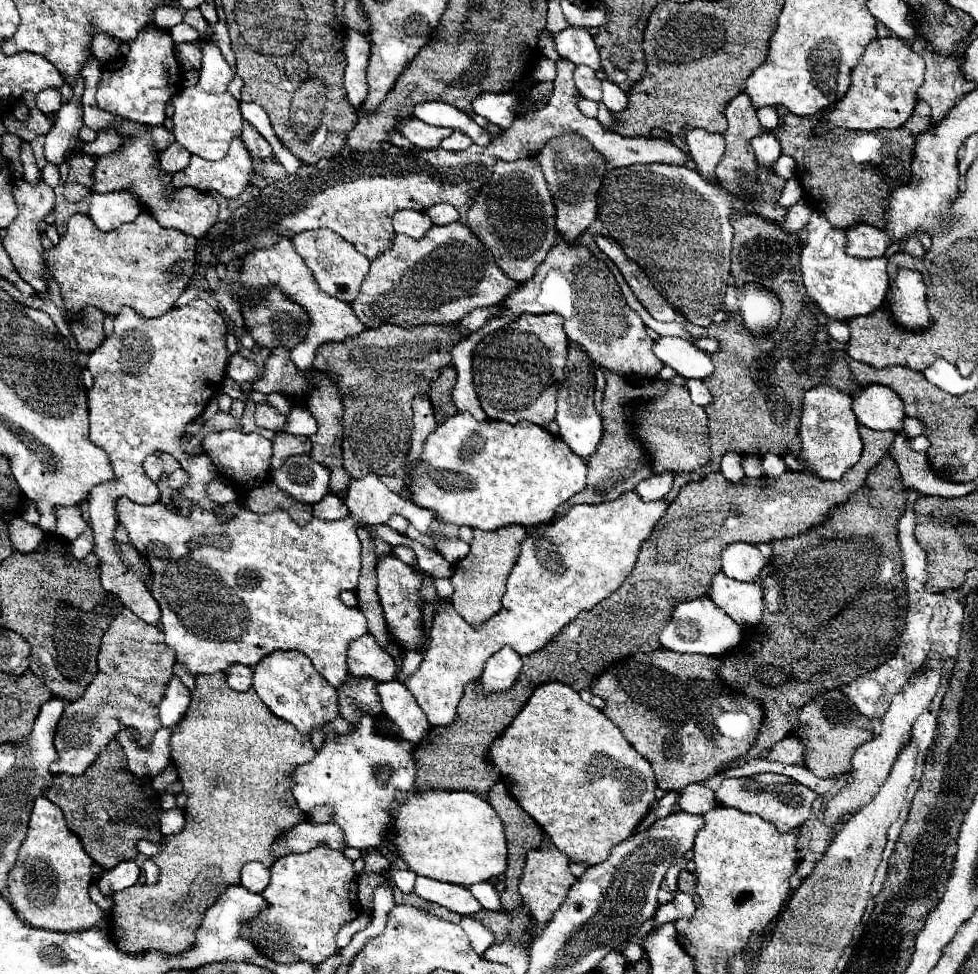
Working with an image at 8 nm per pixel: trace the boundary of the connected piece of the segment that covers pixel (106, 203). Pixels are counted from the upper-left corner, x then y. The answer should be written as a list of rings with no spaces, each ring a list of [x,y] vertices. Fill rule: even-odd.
[[[115,191],[107,195],[91,195],[89,217],[101,231],[115,231],[123,223],[133,221],[141,213],[141,207],[131,191]]]

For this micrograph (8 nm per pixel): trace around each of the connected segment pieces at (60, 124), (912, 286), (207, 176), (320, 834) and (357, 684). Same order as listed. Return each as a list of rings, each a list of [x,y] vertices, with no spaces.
[[[79,73],[75,77],[75,83],[71,85],[73,97],[61,105],[61,109],[55,113],[53,127],[45,137],[45,157],[51,163],[61,163],[79,143],[79,129],[83,127],[83,105],[81,97],[85,91],[85,79]]]
[[[899,267],[887,287],[883,309],[907,331],[923,331],[933,319],[927,307],[927,285],[919,271]]]
[[[239,137],[239,139],[231,141],[229,153],[221,161],[207,161],[207,159],[201,159],[197,155],[191,155],[189,165],[183,171],[173,175],[173,185],[189,185],[189,187],[195,187],[201,191],[217,191],[223,197],[239,197],[255,173],[257,173],[255,159]]]
[[[299,823],[299,827],[291,831],[291,835],[285,835],[283,839],[279,839],[279,843],[275,843],[275,855],[283,857],[289,853],[303,853],[319,845],[327,845],[329,849],[339,851],[345,849],[343,833],[339,831],[339,827],[335,827],[335,823]]]
[[[347,675],[345,683],[337,687],[341,717],[345,717],[351,725],[355,725],[363,713],[369,713],[373,717],[381,715],[381,701],[375,687],[377,681],[373,679]]]

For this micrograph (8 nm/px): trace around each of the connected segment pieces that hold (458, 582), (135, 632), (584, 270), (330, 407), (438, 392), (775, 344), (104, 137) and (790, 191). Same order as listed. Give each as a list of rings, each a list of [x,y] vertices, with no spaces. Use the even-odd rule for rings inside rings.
[[[503,527],[503,531],[475,531],[471,541],[471,551],[465,559],[455,563],[453,583],[453,609],[463,615],[471,627],[481,627],[493,617],[501,607],[501,597],[505,595],[505,581],[521,553],[521,543],[527,539],[525,527]]]
[[[123,609],[103,635],[97,663],[99,671],[81,699],[65,703],[55,733],[55,747],[59,753],[59,761],[51,765],[55,775],[81,775],[123,727],[133,727],[139,733],[137,745],[143,749],[151,745],[155,731],[161,729],[159,703],[165,697],[165,687],[173,677],[175,665],[175,651],[165,645],[161,629],[145,623],[133,611]]]
[[[559,233],[555,247],[537,267],[535,277],[503,301],[503,315],[517,319],[523,313],[561,315],[569,341],[581,345],[597,365],[623,375],[629,383],[633,383],[635,377],[657,377],[663,369],[663,363],[651,351],[653,339],[647,335],[641,317],[627,307],[607,263],[595,257],[587,245],[577,241],[567,243]]]
[[[319,375],[319,385],[307,397],[307,409],[313,413],[313,417],[319,425],[319,431],[311,437],[311,443],[313,443],[311,457],[329,469],[329,473],[331,473],[329,493],[343,499],[347,495],[347,483],[351,481],[351,477],[343,469],[343,459],[341,459],[341,431],[343,431],[341,429],[341,413],[343,413],[343,407],[341,407],[341,397],[339,397],[339,391],[337,391],[333,377]]]
[[[447,365],[439,371],[439,377],[429,387],[429,399],[435,411],[437,423],[443,423],[447,417],[457,413],[457,407],[451,401],[451,389],[455,385],[455,379],[457,379],[457,371],[451,365]]]
[[[733,213],[731,225],[735,229],[733,235],[733,251],[731,251],[731,275],[735,277],[737,285],[743,285],[745,281],[755,281],[761,287],[771,289],[781,301],[783,301],[783,315],[779,321],[779,327],[773,331],[773,335],[755,337],[751,335],[741,323],[739,317],[731,317],[729,321],[719,323],[719,349],[717,353],[711,353],[711,361],[715,365],[715,371],[711,377],[705,379],[707,389],[713,395],[713,401],[705,407],[707,419],[709,419],[709,439],[711,439],[711,459],[701,471],[695,471],[691,475],[691,481],[705,477],[711,471],[719,471],[721,457],[727,451],[735,451],[739,455],[763,455],[767,451],[775,451],[777,455],[785,453],[799,453],[799,405],[803,399],[803,393],[819,383],[831,383],[837,389],[849,393],[853,387],[851,371],[843,361],[829,363],[829,335],[827,335],[827,321],[823,315],[819,315],[819,309],[811,299],[807,299],[803,291],[801,271],[799,271],[799,255],[801,255],[801,243],[797,235],[787,235],[781,227],[769,223],[767,219],[755,215],[755,213]]]
[[[103,129],[101,135],[97,135],[97,139],[93,143],[85,143],[81,147],[81,153],[83,155],[93,155],[93,157],[101,157],[101,155],[107,155],[115,149],[119,149],[123,143],[123,135],[113,131],[113,129]]]
[[[791,179],[791,181],[785,183],[785,187],[783,187],[783,191],[781,191],[779,205],[785,207],[785,209],[789,209],[789,207],[795,205],[797,201],[801,201],[801,197],[803,197],[803,187],[799,185],[797,179]]]

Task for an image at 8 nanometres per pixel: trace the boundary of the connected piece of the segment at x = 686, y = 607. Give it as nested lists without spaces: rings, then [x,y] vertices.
[[[707,595],[697,597],[693,601],[681,601],[675,609],[663,631],[659,633],[659,643],[665,649],[675,653],[699,653],[717,657],[725,651],[731,651],[741,639],[741,627],[725,615],[721,607],[717,607]]]

